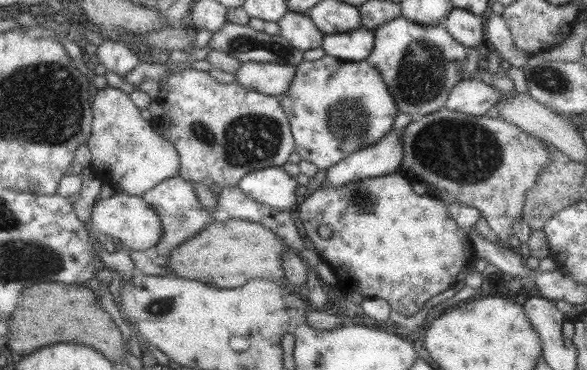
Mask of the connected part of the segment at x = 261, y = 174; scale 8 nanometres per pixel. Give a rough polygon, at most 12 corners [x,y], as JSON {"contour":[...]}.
{"contour":[[282,167],[247,172],[239,191],[276,210],[294,204],[294,176]]}

